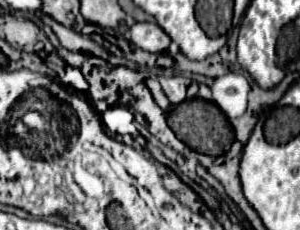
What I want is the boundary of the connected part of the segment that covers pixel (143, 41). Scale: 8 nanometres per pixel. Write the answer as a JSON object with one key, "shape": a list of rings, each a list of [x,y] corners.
{"shape":[[[135,23],[129,29],[129,39],[143,51],[151,51],[151,53],[163,53],[167,51],[171,39],[169,35],[157,25],[157,23]]]}

